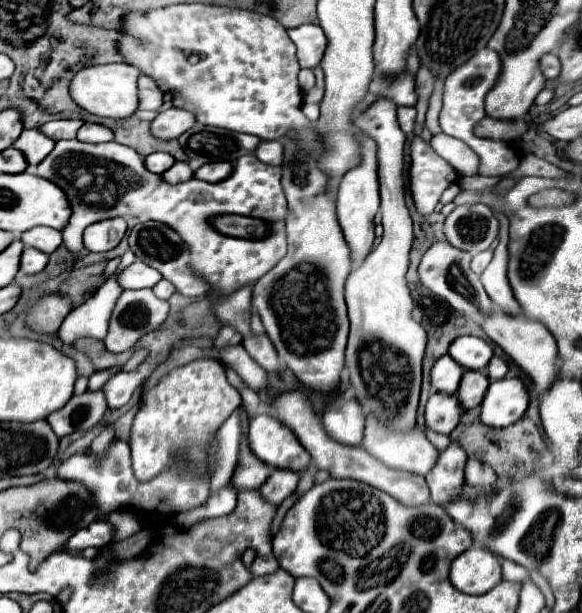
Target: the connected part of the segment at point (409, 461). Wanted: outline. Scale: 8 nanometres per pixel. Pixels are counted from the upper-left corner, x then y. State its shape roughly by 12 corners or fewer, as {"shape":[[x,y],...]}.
{"shape":[[365,419],[361,445],[387,467],[427,475],[439,457],[417,425]]}

